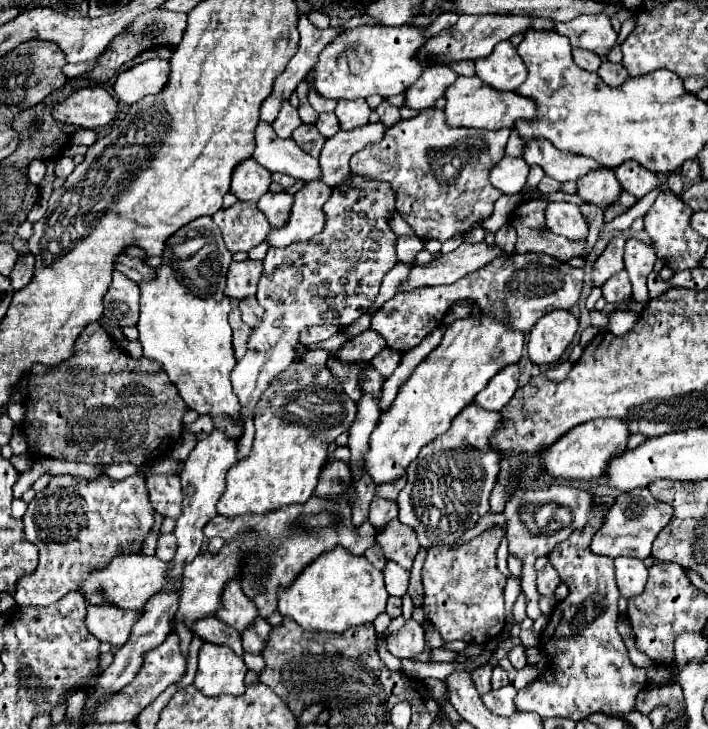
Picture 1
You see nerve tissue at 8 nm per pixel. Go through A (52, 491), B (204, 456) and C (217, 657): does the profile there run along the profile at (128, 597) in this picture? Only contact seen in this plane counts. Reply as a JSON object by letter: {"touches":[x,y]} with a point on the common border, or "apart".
{"A":{"touches":[106,564]},"B":{"touches":[169,572]},"C":"apart"}

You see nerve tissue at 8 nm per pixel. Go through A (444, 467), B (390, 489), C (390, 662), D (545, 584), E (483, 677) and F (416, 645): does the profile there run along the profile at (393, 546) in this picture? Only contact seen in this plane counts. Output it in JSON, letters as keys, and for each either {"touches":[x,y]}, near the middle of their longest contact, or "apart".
{"A":{"touches":[413,530]},"B":"apart","C":"apart","D":"apart","E":"apart","F":"apart"}

